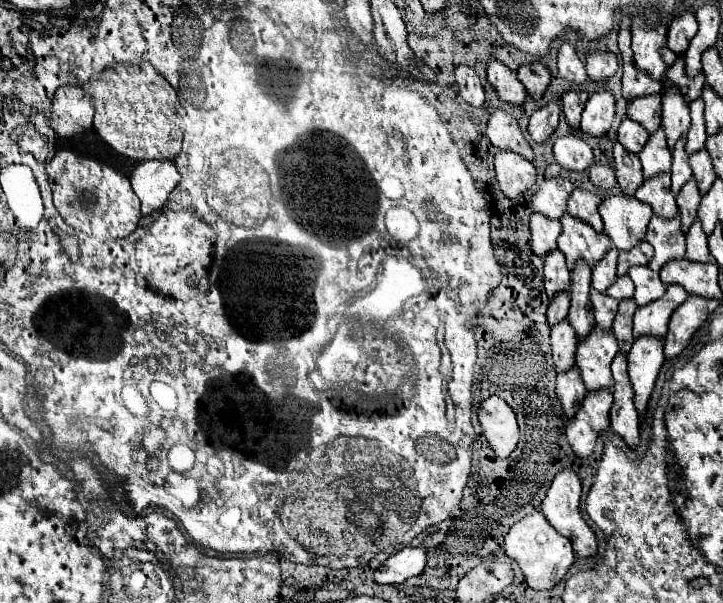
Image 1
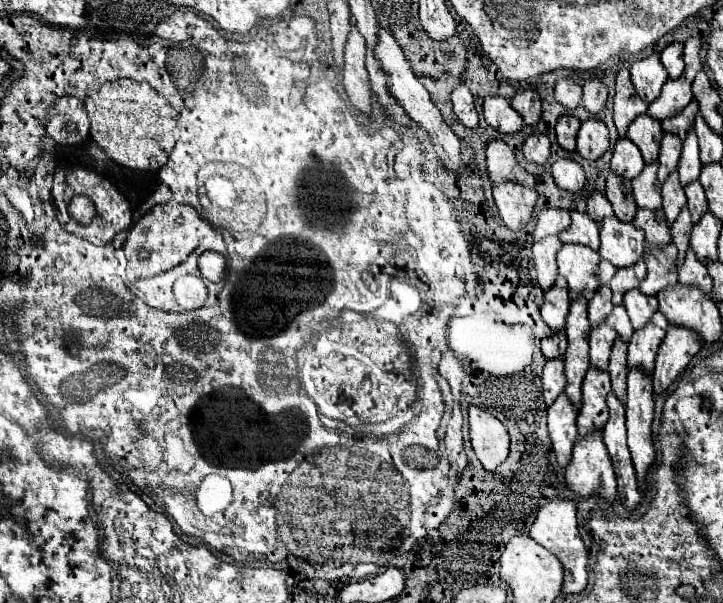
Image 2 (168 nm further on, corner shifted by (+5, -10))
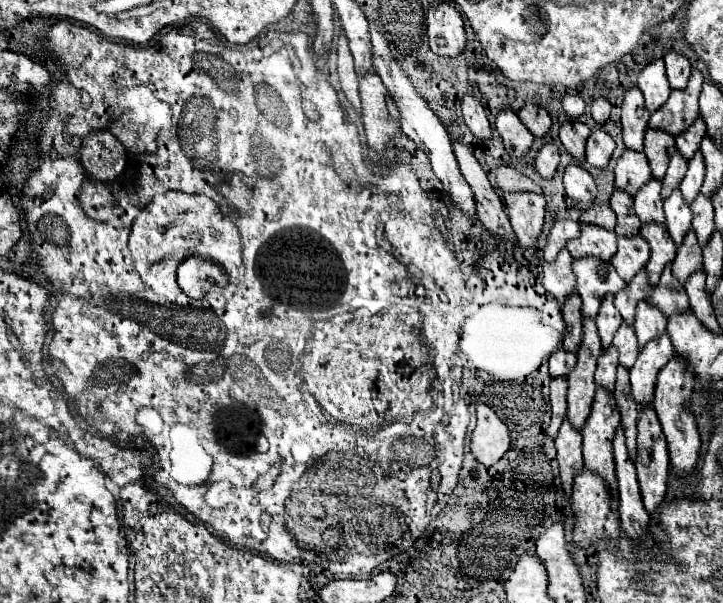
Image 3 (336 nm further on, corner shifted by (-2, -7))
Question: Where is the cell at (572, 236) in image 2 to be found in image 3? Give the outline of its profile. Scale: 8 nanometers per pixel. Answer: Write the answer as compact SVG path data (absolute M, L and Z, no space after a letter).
M580 223L580 237L572 239L566 247L574 259L592 255L610 261L616 251L616 233L592 223Z

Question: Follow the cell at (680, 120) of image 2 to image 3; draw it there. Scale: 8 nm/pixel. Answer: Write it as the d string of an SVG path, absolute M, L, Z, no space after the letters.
M698 117L686 131L682 131L676 137L676 147L678 147L678 151L682 151L684 159L690 159L700 149L700 141L702 141L704 133L706 133L706 123L702 117Z

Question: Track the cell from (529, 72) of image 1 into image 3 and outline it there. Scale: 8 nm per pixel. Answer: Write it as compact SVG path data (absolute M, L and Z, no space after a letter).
M524 105L520 111L518 111L518 117L522 119L522 123L526 123L526 127L536 135L536 137L542 137L548 133L550 129L550 115L544 107L538 107L538 105Z

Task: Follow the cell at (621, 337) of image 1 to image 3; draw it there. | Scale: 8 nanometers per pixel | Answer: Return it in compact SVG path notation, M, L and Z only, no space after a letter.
M618 365L618 377L616 377L616 387L614 387L614 397L622 413L622 425L626 433L626 445L628 453L632 459L636 459L636 421L638 421L638 405L632 397L630 391L630 381L628 381L628 371L626 367Z

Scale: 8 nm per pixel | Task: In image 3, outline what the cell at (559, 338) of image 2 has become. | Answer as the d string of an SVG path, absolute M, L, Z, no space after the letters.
M558 349L556 353L550 355L550 375L558 377L558 375L568 375L572 371L576 363L576 353L574 351L566 351L566 349Z

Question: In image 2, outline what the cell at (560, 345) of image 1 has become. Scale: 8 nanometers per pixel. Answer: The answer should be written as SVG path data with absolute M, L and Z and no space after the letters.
M561 358L549 360L545 364L541 382L543 382L543 398L545 398L545 404L551 406L551 402L555 402L555 398L565 388L565 374L563 374L563 360Z

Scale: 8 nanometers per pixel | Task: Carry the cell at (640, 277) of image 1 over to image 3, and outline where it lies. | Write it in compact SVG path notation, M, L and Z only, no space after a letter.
M640 301L636 307L634 329L640 347L644 347L650 339L662 335L662 331L666 329L666 315L662 315L662 311L656 305L650 305L648 301Z

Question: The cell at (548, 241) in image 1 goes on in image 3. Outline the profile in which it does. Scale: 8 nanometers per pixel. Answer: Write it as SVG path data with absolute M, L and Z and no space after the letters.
M564 247L558 257L552 263L544 263L544 277L542 277L542 285L548 293L552 293L560 303L566 299L566 295L570 295L574 291L574 273L572 273L572 255L570 251Z

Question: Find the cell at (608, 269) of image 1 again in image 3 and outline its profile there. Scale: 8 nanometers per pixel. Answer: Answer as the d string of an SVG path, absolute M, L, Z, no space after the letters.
M606 295L606 297L602 299L602 307L600 307L598 317L596 317L596 325L598 325L600 339L602 339L602 347L608 347L608 345L612 343L614 331L618 329L618 323L622 323L622 317L620 317L618 309L614 307L612 297L614 297L614 295Z

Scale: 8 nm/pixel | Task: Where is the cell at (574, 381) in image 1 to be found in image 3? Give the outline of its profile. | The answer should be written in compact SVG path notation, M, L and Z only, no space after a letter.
M566 419L554 439L556 451L558 451L558 465L560 465L560 477L562 487L566 495L572 491L572 479L578 473L578 467L584 467L582 461L582 435L580 431Z

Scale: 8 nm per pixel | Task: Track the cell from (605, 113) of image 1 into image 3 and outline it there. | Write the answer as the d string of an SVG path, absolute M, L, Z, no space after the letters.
M596 127L592 129L588 143L586 143L586 161L592 167L606 167L614 147L616 147L614 139L602 127Z

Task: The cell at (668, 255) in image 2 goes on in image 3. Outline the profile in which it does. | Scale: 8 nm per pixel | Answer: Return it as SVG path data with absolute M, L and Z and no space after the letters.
M668 263L662 271L662 277L660 277L660 283L654 285L650 289L650 295L648 295L648 303L654 303L658 307L662 307L662 313L666 317L678 313L678 311L686 311L690 309L688 305L688 295L684 291L684 285L672 275L672 265Z

